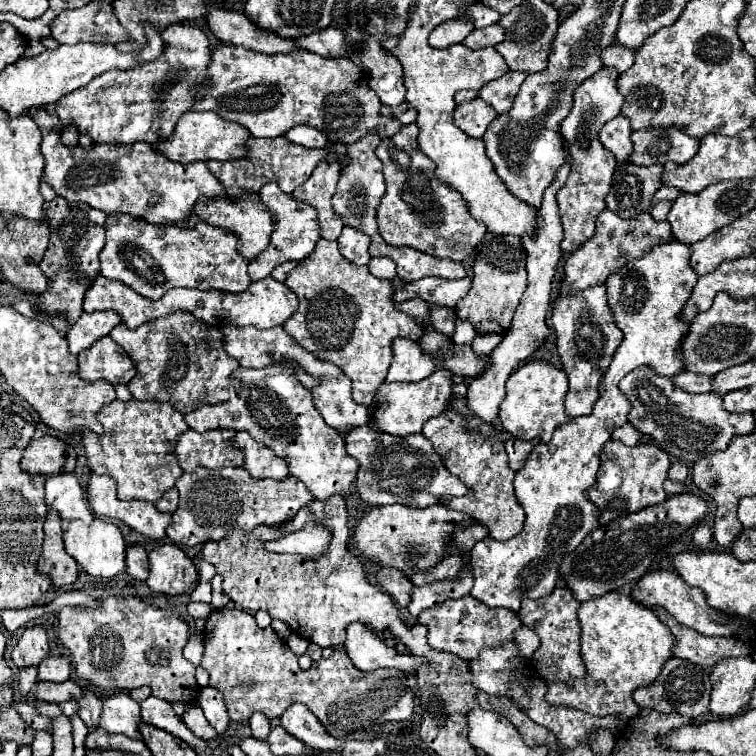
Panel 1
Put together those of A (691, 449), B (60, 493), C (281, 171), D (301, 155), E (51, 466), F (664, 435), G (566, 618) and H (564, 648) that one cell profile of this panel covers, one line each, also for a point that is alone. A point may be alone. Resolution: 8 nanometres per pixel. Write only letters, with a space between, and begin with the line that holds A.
A F
B
C D
E
G H

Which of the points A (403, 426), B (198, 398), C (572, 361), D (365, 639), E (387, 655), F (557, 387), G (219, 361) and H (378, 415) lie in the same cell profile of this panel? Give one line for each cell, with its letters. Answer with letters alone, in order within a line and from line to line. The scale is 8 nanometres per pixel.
A H
B G
C
D E
F

